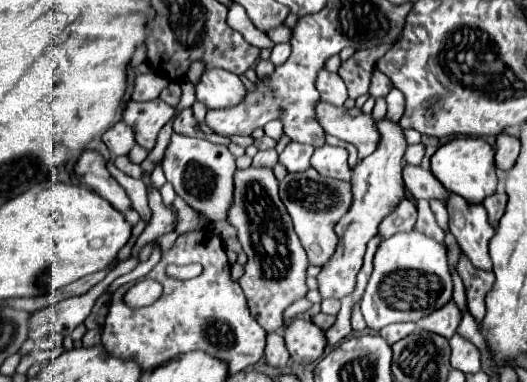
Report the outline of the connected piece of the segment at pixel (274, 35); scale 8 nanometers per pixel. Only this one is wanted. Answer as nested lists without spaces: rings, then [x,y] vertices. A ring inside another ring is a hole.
[[[278,25],[278,27],[270,29],[270,31],[266,31],[266,35],[268,35],[274,43],[286,43],[286,41],[290,41],[290,29],[284,27],[284,25]]]

